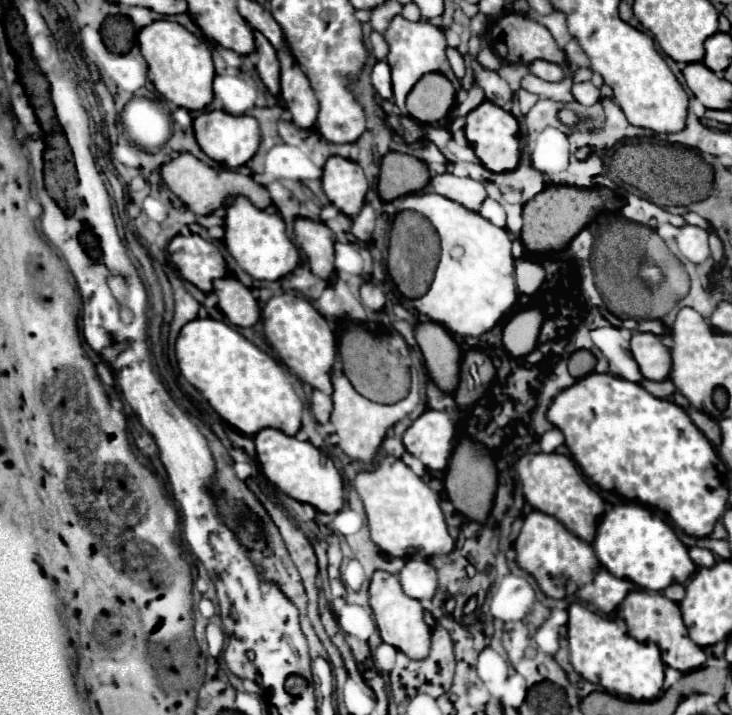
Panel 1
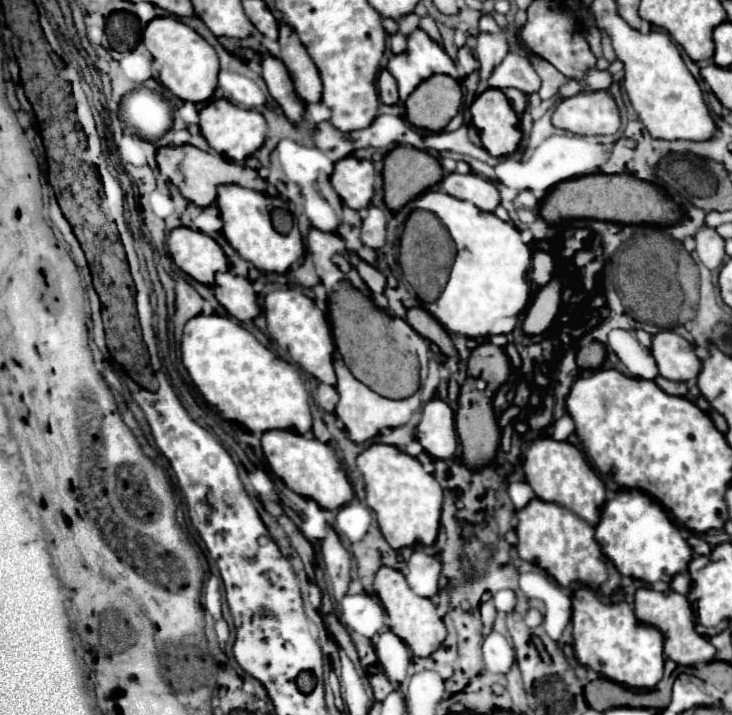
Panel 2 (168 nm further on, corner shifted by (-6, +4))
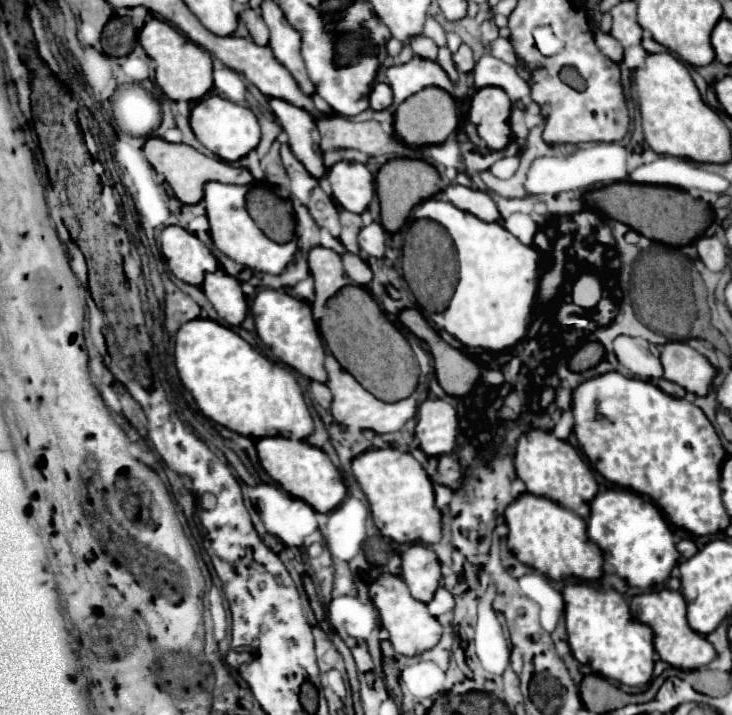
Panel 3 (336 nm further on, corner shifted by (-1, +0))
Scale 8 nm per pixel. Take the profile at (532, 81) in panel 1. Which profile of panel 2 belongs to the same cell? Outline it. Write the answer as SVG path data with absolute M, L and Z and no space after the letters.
M508 52L506 58L492 70L492 74L488 78L488 86L500 88L500 90L516 88L516 90L524 92L526 96L530 96L540 90L540 78L528 58Z

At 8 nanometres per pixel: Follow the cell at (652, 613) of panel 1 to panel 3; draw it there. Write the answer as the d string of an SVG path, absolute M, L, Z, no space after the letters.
M661 590L661 592L651 592L651 594L639 594L631 600L631 616L637 622L643 622L651 626L655 638L655 650L661 656L663 662L681 668L681 670L695 670L701 666L707 666L715 656L715 648L705 640L705 636L693 632L687 624L687 604L685 598L679 592L673 590Z

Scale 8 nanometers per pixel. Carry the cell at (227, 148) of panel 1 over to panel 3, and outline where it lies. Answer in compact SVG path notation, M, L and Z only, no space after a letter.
M217 94L205 96L203 100L199 100L193 106L191 128L197 136L197 140L225 162L237 162L239 158L247 156L251 150L257 148L259 138L261 138L257 116L249 108L233 104L233 102L217 96Z

